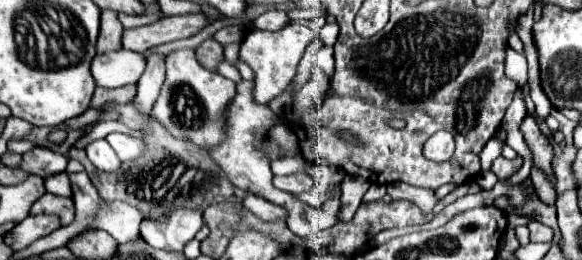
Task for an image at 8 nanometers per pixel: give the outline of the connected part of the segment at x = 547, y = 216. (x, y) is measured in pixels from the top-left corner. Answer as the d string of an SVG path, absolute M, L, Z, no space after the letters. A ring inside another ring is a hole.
M534 193L534 195L532 195L532 199L530 199L530 203L526 203L526 205L524 205L524 209L522 209L522 215L526 217L530 211L534 211L534 213L536 213L536 219L538 219L540 223L546 223L546 225L550 225L550 227L556 231L556 239L558 239L556 209L554 209L554 207L548 207L548 205L544 205L544 203L538 199L538 195Z

